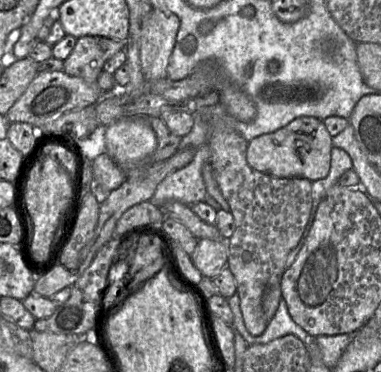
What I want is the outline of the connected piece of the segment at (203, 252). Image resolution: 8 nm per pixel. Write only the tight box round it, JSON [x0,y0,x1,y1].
[190,239,228,278]

